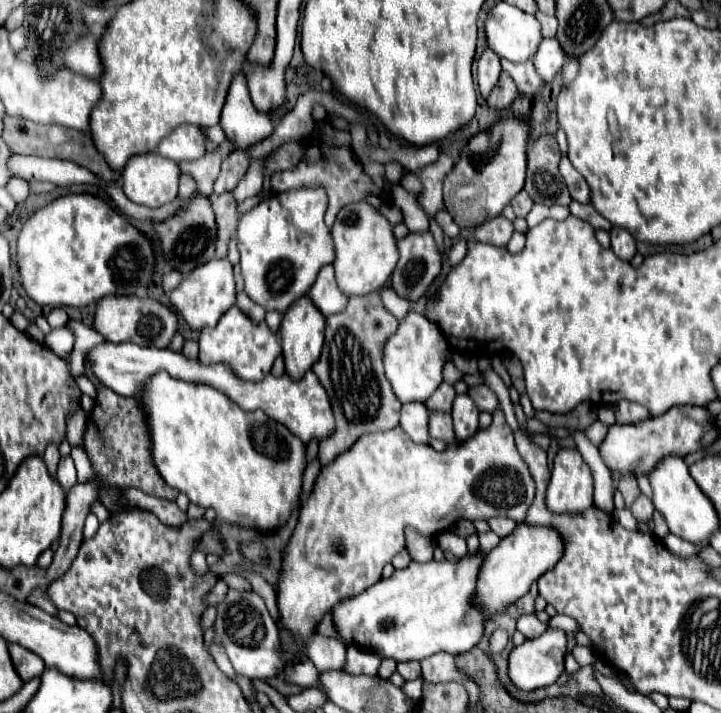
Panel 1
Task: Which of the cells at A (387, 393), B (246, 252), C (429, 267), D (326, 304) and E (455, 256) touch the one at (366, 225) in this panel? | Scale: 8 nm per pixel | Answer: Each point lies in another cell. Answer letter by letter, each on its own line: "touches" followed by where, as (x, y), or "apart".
A: touches (363, 295)
B: touches (334, 246)
C: touches (397, 260)
D: touches (337, 284)
E: apart

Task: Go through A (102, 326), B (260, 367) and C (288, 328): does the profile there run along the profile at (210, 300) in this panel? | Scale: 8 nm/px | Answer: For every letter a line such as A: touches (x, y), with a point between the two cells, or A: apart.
A: touches (174, 311)
B: touches (219, 320)
C: apart

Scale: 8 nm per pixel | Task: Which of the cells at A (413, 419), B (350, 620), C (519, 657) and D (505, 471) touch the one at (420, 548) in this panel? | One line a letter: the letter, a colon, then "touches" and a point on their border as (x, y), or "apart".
A: apart
B: touches (421, 563)
C: apart
D: touches (417, 531)

